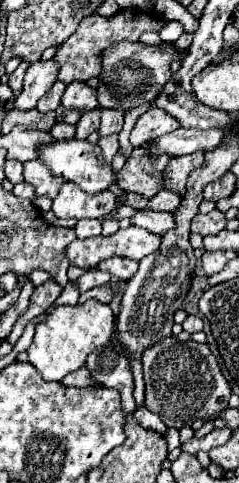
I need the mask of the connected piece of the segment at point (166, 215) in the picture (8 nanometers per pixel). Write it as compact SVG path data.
M154 210L138 212L136 216L132 216L132 224L158 236L164 236L168 230L176 228L174 216L170 212L154 212Z

